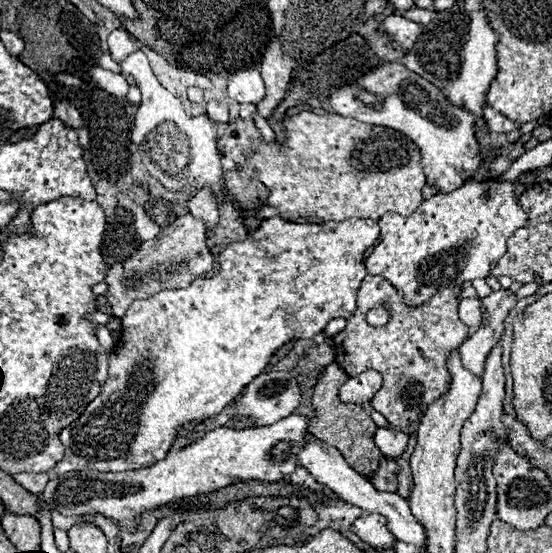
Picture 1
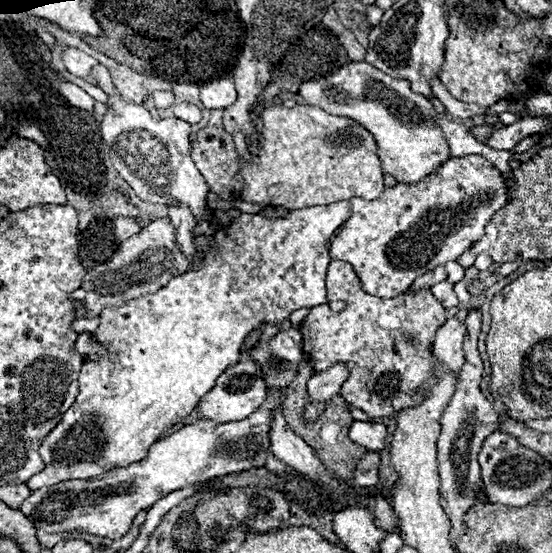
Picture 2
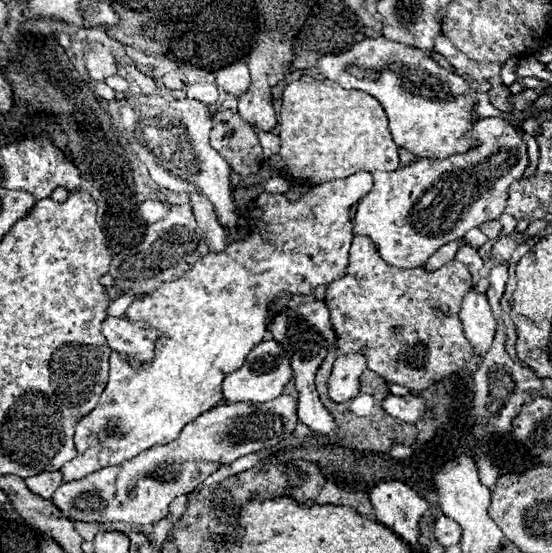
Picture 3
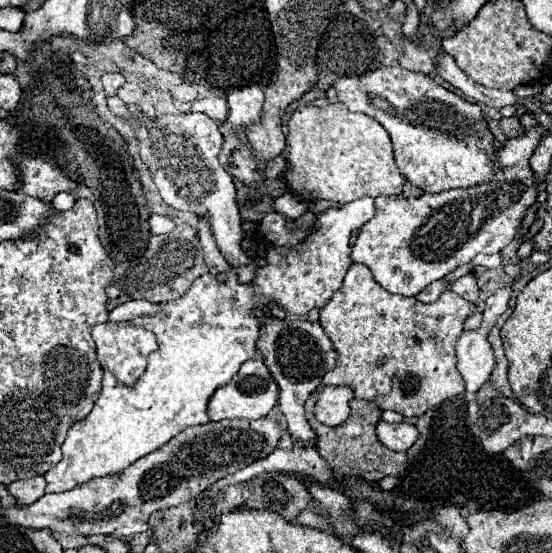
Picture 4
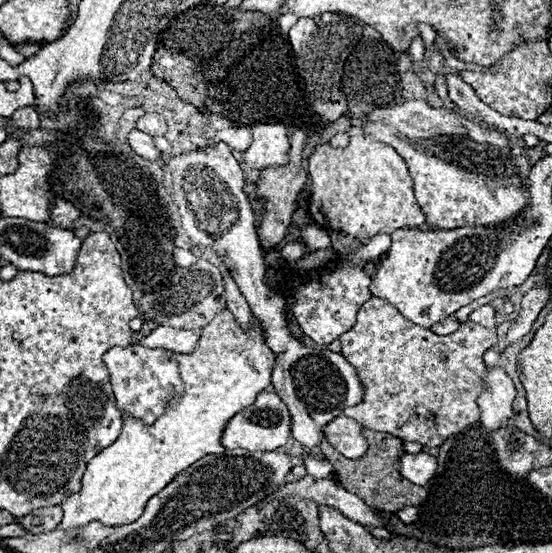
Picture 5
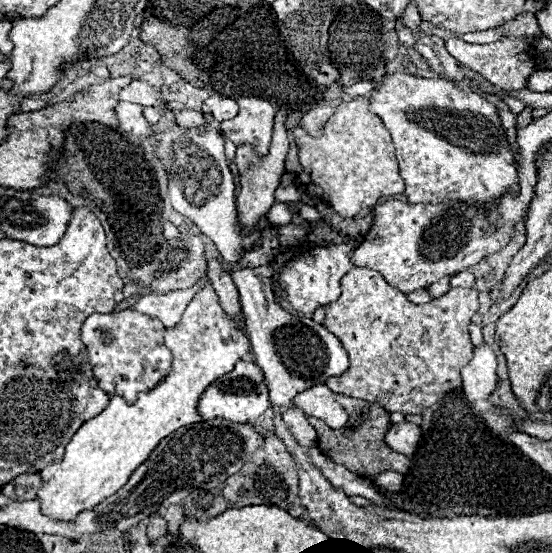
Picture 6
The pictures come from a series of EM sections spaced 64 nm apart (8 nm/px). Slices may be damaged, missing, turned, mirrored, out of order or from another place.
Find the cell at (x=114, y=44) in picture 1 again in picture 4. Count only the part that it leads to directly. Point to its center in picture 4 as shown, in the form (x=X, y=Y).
(x=112, y=81)

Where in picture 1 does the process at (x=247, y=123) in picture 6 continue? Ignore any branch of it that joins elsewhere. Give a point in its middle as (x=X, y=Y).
(x=248, y=86)

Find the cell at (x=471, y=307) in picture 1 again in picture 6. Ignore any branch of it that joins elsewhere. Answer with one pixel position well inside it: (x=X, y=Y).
(x=463, y=280)

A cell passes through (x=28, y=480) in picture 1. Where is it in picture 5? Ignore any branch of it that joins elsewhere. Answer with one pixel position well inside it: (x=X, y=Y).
(x=42, y=521)

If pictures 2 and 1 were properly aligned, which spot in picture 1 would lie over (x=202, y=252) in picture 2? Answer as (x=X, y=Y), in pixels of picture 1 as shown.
(x=229, y=257)

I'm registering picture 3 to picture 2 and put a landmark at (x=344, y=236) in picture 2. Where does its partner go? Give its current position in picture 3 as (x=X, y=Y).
(x=364, y=209)

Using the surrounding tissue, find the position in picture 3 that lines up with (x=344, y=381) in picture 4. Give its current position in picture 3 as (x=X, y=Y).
(x=353, y=357)

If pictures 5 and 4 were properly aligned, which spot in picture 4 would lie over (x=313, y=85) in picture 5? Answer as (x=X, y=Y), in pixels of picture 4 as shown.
(x=294, y=54)

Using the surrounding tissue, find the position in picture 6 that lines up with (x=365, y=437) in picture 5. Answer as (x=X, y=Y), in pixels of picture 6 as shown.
(x=347, y=406)

